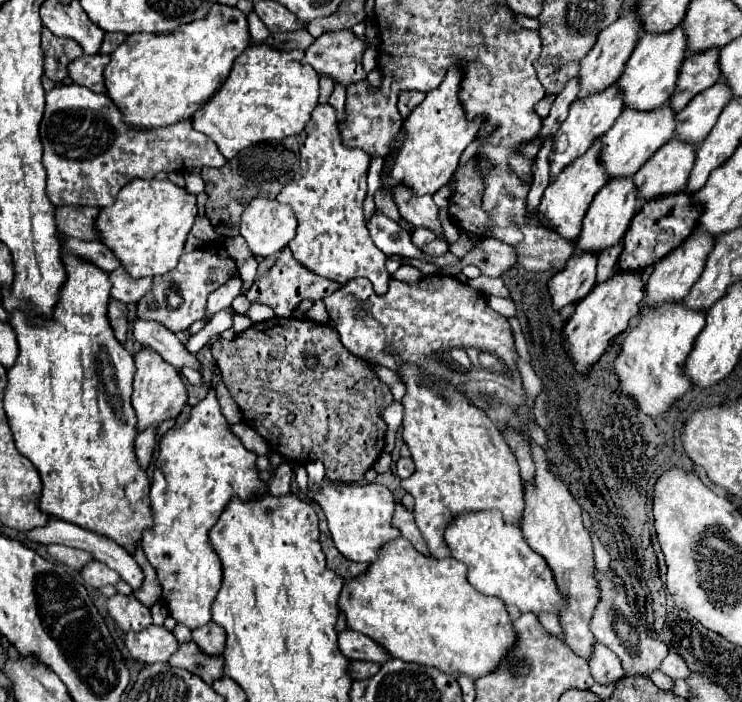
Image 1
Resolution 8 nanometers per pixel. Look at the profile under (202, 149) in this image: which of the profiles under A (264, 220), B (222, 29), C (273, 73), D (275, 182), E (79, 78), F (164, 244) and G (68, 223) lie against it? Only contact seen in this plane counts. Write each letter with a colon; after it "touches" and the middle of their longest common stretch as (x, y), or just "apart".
A: apart
B: touches (134, 128)
C: touches (210, 139)
D: touches (213, 167)
E: touches (88, 88)
F: touches (124, 186)
G: touches (78, 206)

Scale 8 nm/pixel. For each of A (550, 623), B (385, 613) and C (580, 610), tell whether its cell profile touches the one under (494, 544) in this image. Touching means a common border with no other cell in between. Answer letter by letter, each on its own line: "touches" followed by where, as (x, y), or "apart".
A: touches (547, 611)
B: touches (472, 585)
C: touches (548, 567)

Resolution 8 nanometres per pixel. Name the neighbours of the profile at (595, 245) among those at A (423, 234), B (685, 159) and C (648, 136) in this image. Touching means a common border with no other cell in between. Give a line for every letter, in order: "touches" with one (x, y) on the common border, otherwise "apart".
A: apart
B: touches (637, 189)
C: touches (620, 176)

